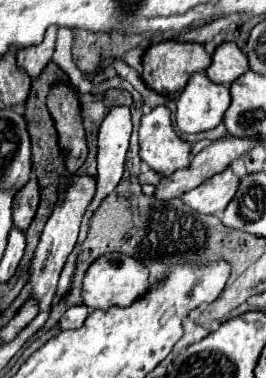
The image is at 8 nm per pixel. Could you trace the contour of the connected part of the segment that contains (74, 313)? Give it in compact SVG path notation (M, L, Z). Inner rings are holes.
M85 305L69 307L69 309L63 313L63 317L61 317L61 321L59 321L59 327L61 327L61 329L77 329L77 327L83 325L83 321L87 319L87 315L89 315L89 309L87 309Z

